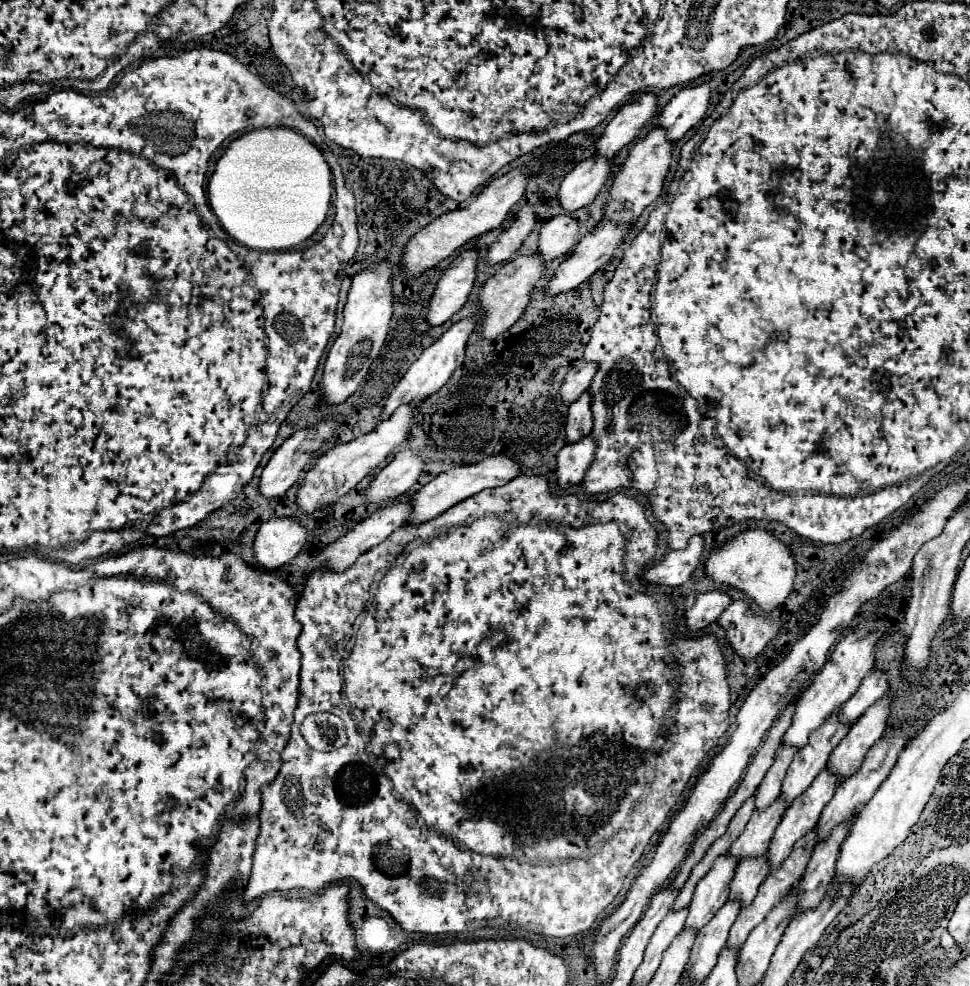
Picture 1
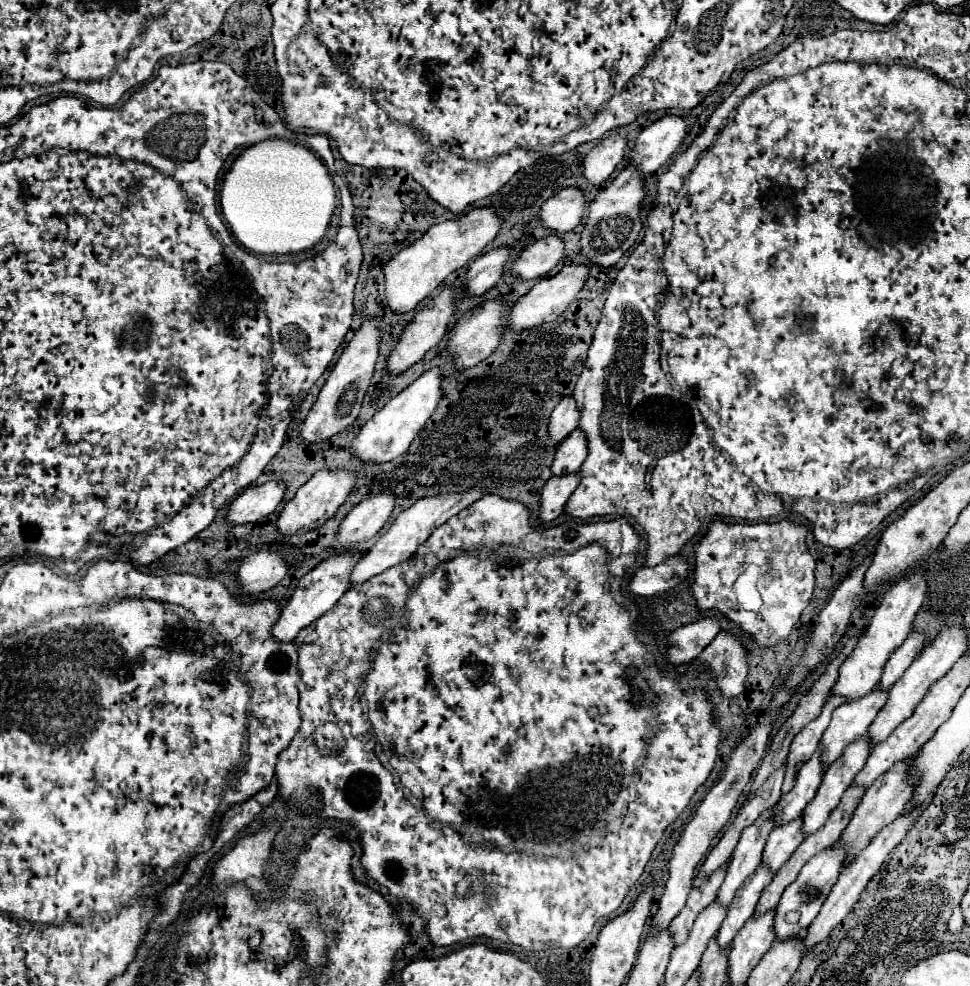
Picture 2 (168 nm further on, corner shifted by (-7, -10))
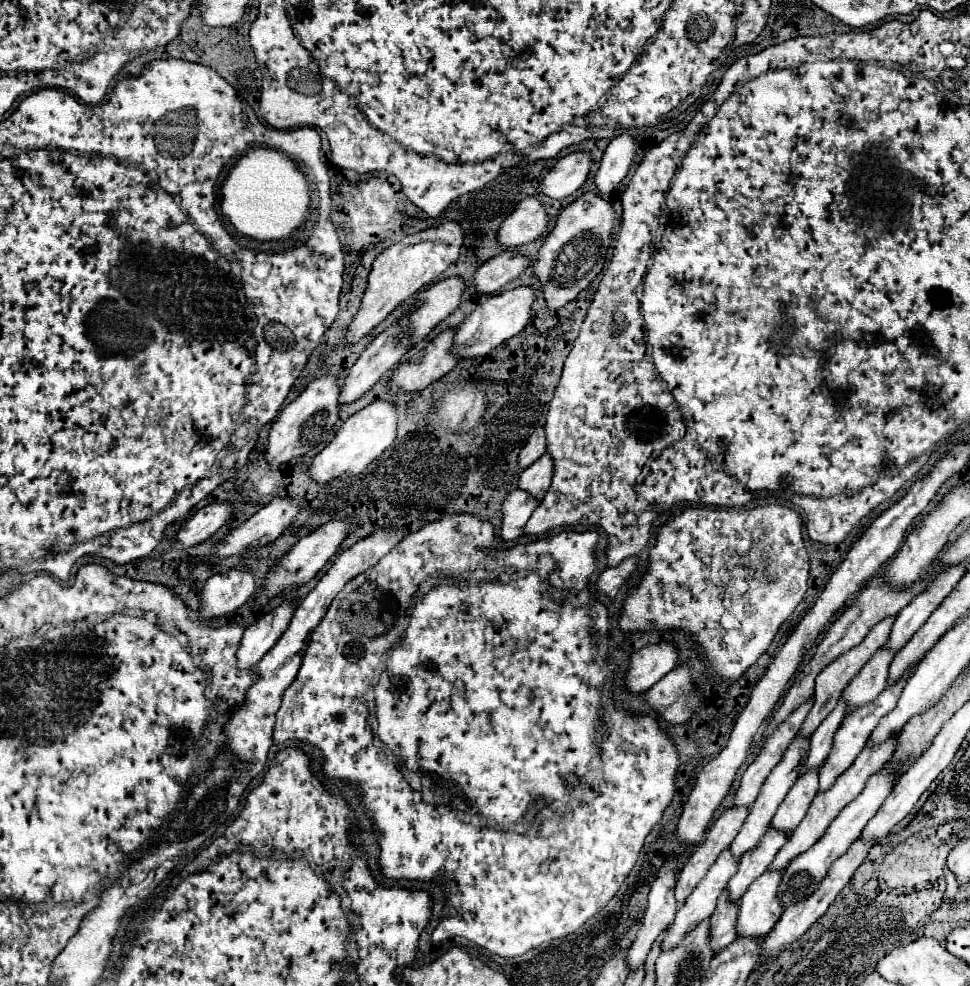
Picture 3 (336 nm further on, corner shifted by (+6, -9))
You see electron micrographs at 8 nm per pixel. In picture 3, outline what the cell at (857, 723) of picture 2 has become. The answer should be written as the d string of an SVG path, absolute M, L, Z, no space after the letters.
M887 647L877 649L875 655L867 661L867 665L855 675L855 679L843 691L843 697L849 703L849 709L871 703L887 687L889 665L895 653L897 653L895 649L887 649Z

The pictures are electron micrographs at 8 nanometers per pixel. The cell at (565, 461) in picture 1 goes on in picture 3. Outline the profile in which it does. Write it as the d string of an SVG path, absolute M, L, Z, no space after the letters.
M521 489L511 491L501 505L501 517L503 517L501 519L503 521L501 539L513 541L519 535L523 535L523 527L537 505L539 505L539 501L531 501L531 497L527 497L527 493L523 493Z

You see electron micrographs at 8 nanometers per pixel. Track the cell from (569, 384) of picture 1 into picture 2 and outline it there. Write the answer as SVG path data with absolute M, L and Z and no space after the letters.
M566 396L560 400L560 404L552 410L550 416L550 424L548 424L548 432L552 434L552 438L556 438L556 442L562 442L580 422L580 406L576 404L574 396Z

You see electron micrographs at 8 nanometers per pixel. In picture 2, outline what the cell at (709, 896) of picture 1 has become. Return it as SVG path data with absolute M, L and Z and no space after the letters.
M764 814L752 824L748 826L742 836L738 846L734 848L730 860L728 860L728 868L726 868L726 878L718 890L716 902L724 908L730 906L730 902L734 900L736 890L744 884L746 878L750 878L756 868L762 862L762 850L764 850L764 842L772 830L772 822L768 822L768 818L764 818Z

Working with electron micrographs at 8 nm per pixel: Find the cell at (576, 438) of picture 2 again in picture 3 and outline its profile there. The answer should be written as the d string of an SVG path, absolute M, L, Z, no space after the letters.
M547 453L539 457L531 467L527 467L519 477L519 489L527 491L529 497L541 499L551 485L551 457Z

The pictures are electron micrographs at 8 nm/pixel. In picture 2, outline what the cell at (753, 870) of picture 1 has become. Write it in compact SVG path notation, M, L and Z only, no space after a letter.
M800 818L796 822L790 822L788 826L780 826L780 830L774 828L762 852L762 864L772 874L776 874L788 862L788 858L794 854L802 840L804 836L800 834Z

